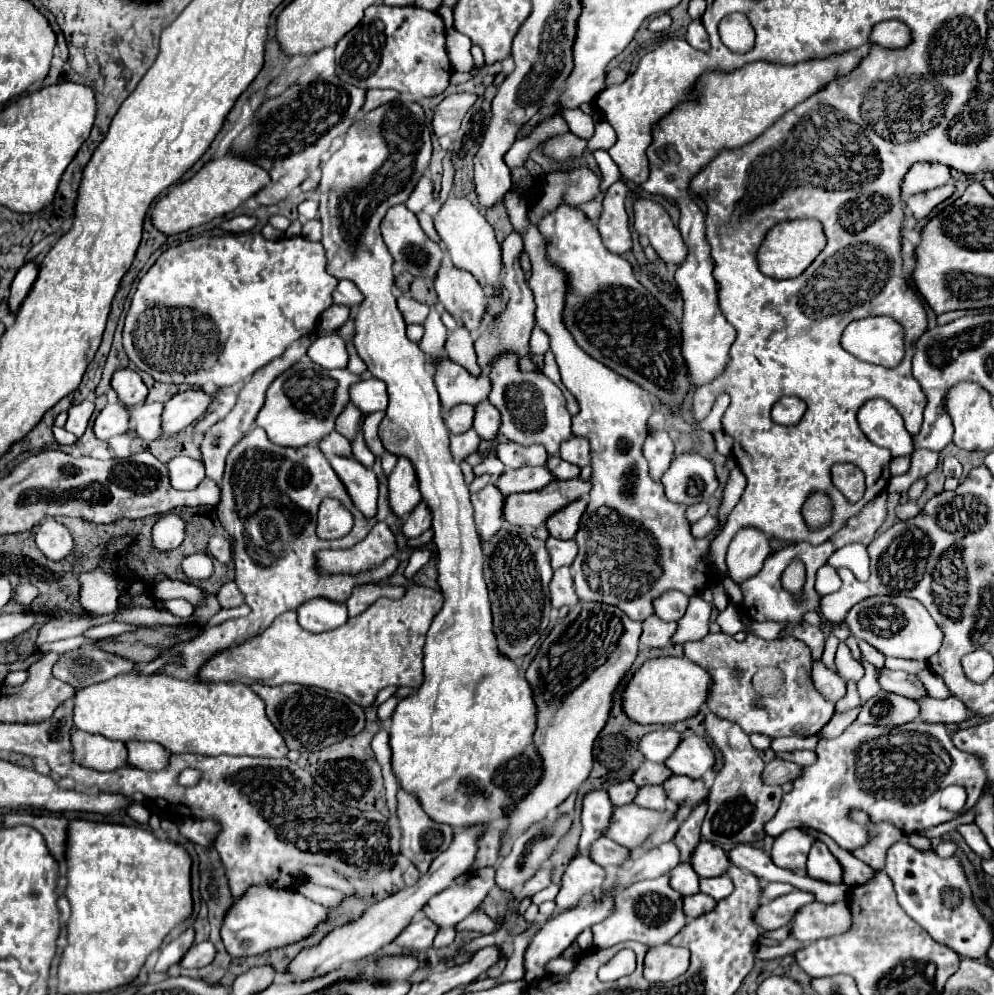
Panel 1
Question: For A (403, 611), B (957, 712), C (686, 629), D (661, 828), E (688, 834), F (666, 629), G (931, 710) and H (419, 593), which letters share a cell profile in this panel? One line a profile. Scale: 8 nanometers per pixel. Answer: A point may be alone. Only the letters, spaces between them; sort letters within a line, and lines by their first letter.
A H
B G
C
D
E
F

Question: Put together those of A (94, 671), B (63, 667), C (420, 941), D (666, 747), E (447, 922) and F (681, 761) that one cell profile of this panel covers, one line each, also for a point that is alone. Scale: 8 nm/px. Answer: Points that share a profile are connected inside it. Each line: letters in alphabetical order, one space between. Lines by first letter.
A B
C
D
E
F

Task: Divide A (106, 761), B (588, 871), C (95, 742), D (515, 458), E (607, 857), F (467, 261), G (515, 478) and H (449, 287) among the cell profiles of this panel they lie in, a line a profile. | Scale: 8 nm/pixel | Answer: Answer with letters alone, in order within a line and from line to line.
A C
B
D
E
F
G
H

